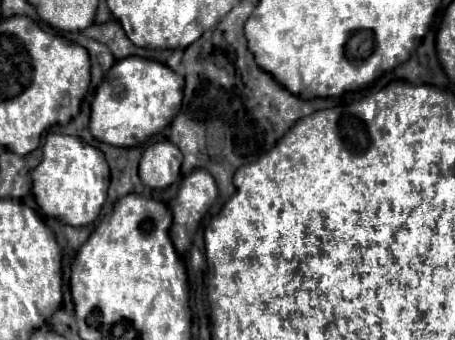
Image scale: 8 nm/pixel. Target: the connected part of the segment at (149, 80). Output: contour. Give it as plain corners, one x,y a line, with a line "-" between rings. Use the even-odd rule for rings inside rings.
126,57
116,61
98,85
90,113
90,133
108,145
138,147
150,135
160,133
180,111
184,77
158,61

